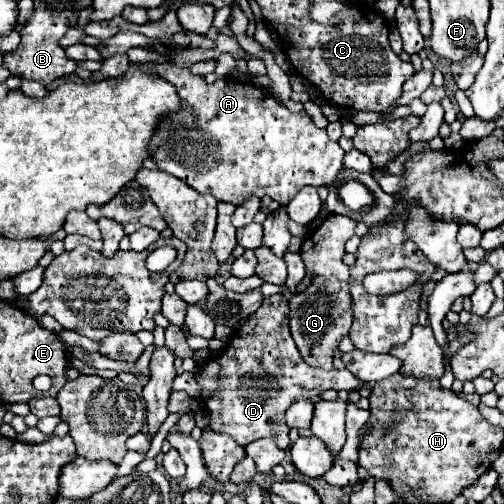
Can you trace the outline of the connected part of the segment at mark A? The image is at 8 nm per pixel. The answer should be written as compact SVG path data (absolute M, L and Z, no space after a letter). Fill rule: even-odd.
M142 64L142 68L152 70L172 82L178 88L178 96L190 104L190 110L180 110L160 120L158 130L150 142L150 150L160 170L174 174L198 192L210 192L220 202L232 202L236 206L250 196L270 196L272 200L286 206L302 186L310 184L318 188L332 184L338 172L344 168L344 150L338 146L338 142L328 138L324 128L314 126L306 110L294 114L274 96L258 90L250 82L224 78L216 80L214 84L206 84L202 76L192 76L186 68L176 68L170 64Z

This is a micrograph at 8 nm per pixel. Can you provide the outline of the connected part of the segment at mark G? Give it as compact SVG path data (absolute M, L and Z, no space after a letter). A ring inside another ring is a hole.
M330 214L308 238L304 238L300 254L304 258L306 270L312 272L312 286L306 286L304 292L296 292L290 298L290 332L302 354L302 358L310 366L332 368L334 350L342 336L346 336L352 328L352 296L350 296L350 272L344 264L342 256L346 254L344 244L350 236L354 236L356 222L348 216Z

